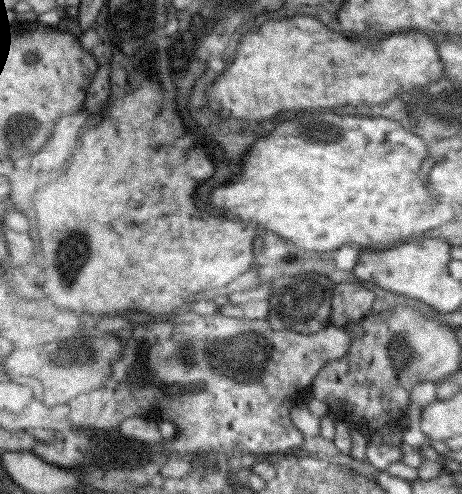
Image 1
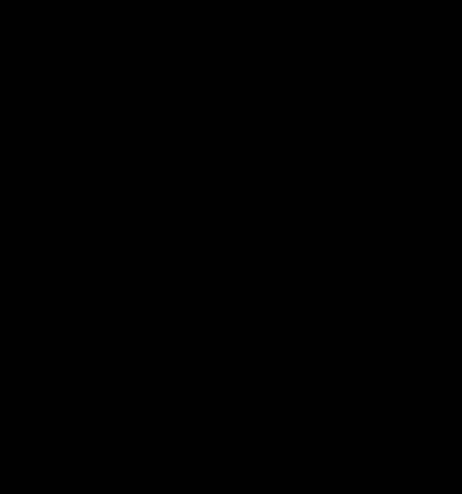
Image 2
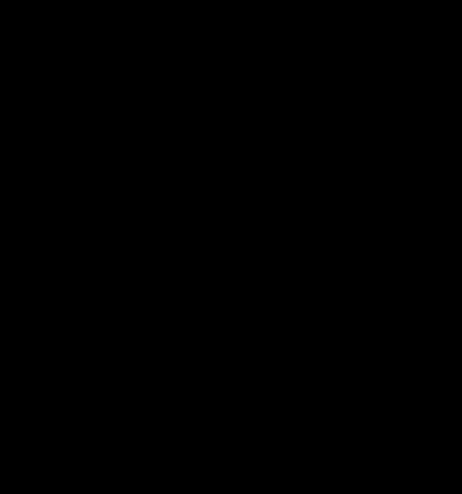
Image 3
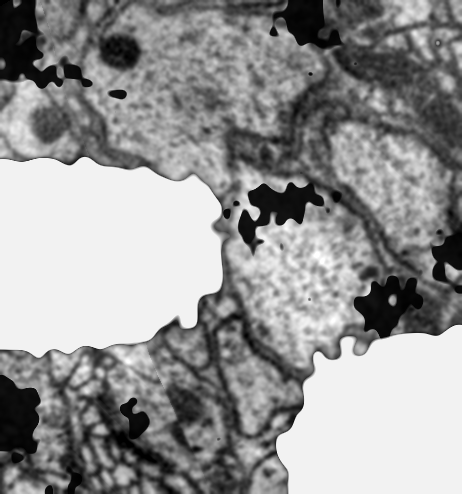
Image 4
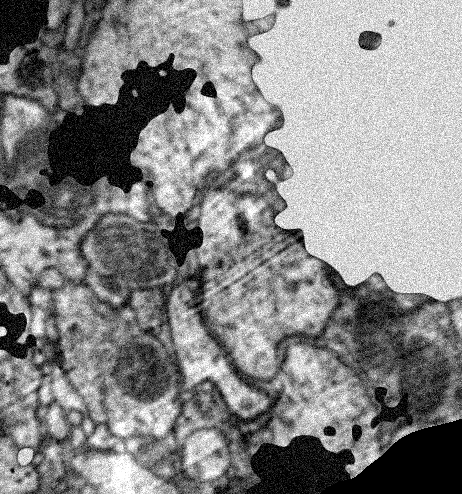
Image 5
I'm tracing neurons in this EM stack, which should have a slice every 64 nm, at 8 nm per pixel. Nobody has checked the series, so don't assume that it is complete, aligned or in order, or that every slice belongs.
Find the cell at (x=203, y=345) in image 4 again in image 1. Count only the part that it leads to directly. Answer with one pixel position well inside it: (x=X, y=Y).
(x=350, y=302)

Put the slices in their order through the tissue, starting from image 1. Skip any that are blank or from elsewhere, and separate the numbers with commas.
1, 4, 5

